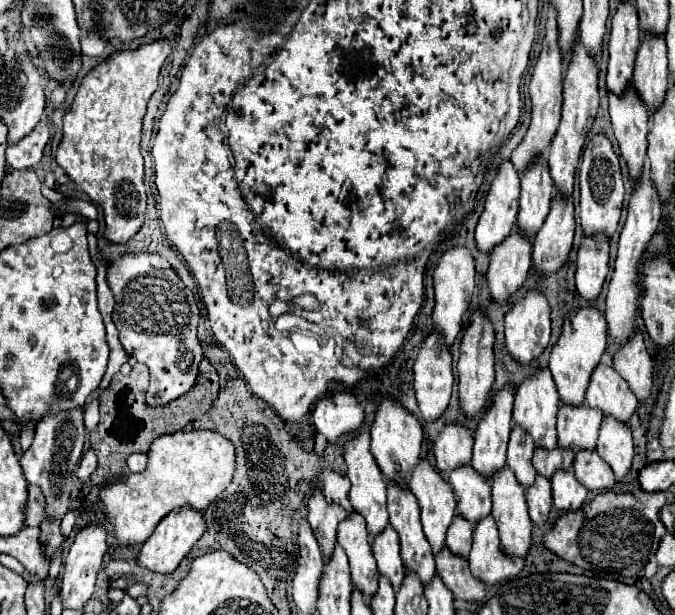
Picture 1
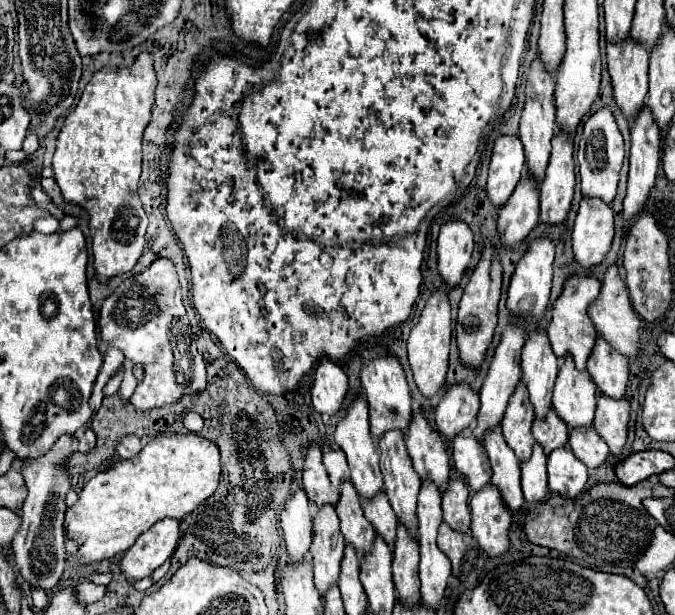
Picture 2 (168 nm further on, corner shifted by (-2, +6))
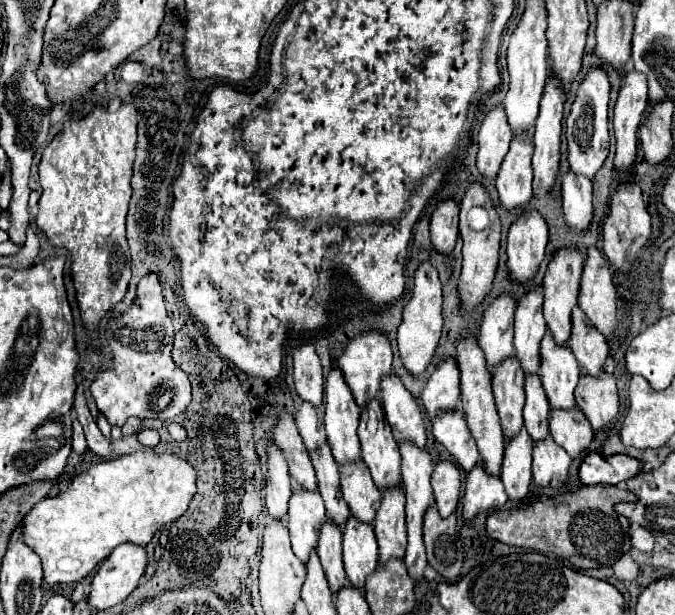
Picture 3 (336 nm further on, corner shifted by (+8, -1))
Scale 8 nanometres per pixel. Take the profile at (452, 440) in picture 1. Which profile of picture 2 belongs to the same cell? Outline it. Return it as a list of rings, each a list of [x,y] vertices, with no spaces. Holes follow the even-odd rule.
[[[453,383],[435,409],[437,431],[445,439],[453,439],[457,431],[467,429],[479,411],[479,393],[469,383]]]

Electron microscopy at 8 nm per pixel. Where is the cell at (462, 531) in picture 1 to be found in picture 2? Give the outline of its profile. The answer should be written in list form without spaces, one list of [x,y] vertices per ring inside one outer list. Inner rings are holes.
[[[455,477],[447,481],[443,489],[443,521],[457,531],[469,531],[469,491],[463,479]]]

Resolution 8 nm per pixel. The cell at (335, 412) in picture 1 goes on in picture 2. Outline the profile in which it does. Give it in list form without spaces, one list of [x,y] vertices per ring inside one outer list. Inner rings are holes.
[[[321,357],[315,367],[311,387],[311,401],[315,411],[319,411],[321,415],[335,415],[347,395],[347,383],[347,375],[337,363]]]

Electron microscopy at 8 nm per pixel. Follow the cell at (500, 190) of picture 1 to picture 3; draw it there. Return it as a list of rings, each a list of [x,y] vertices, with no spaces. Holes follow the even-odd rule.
[[[503,104],[495,106],[483,120],[479,130],[479,152],[477,152],[477,168],[487,180],[495,180],[503,158],[509,152],[513,132],[505,120]]]

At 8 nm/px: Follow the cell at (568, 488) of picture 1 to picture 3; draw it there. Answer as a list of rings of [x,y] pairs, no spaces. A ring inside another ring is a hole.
[[[553,438],[535,444],[533,448],[533,482],[541,488],[559,490],[567,484],[571,468],[571,456],[557,444]]]

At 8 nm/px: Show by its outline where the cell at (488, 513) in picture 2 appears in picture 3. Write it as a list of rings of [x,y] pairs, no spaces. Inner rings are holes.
[[[483,464],[473,468],[465,480],[465,496],[463,496],[463,518],[473,520],[477,514],[485,510],[499,510],[507,502],[503,484],[495,476],[487,476]]]

